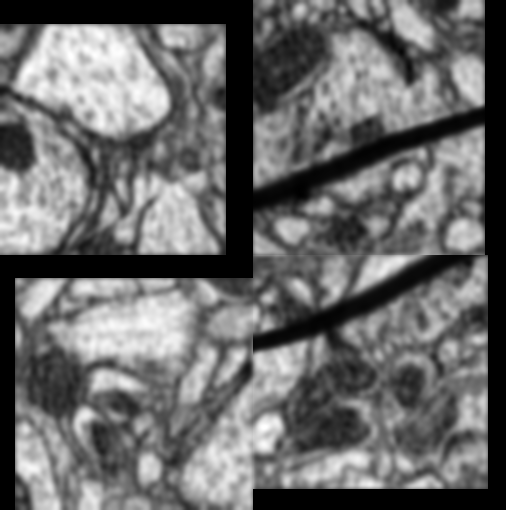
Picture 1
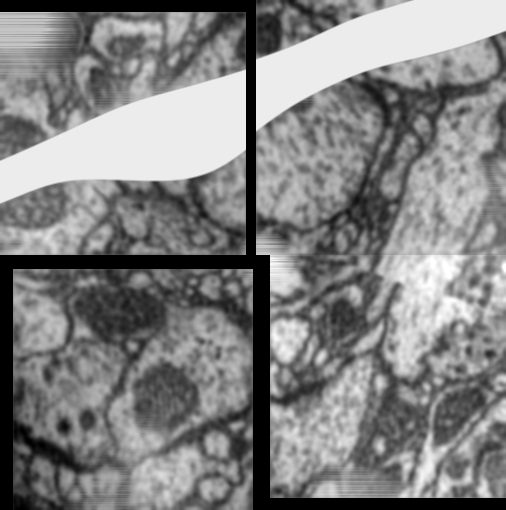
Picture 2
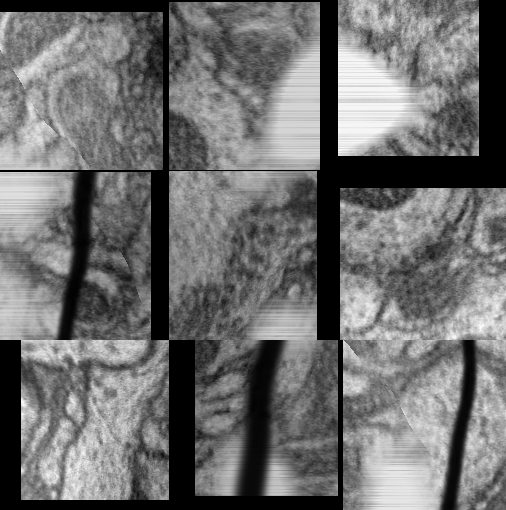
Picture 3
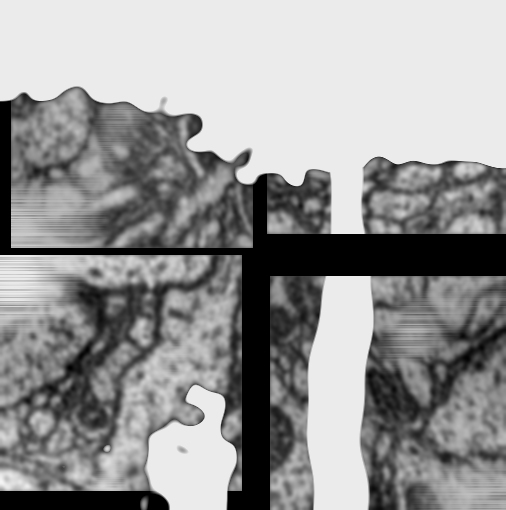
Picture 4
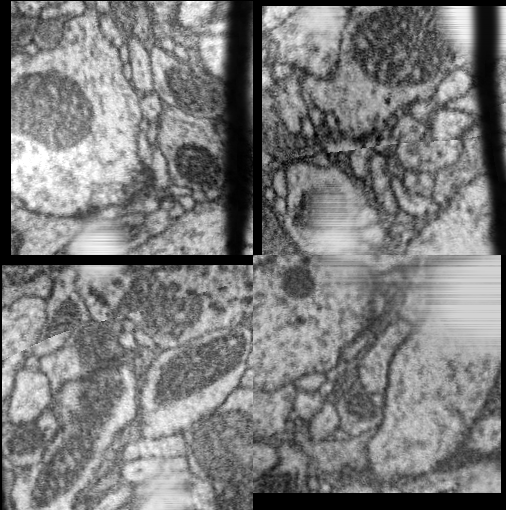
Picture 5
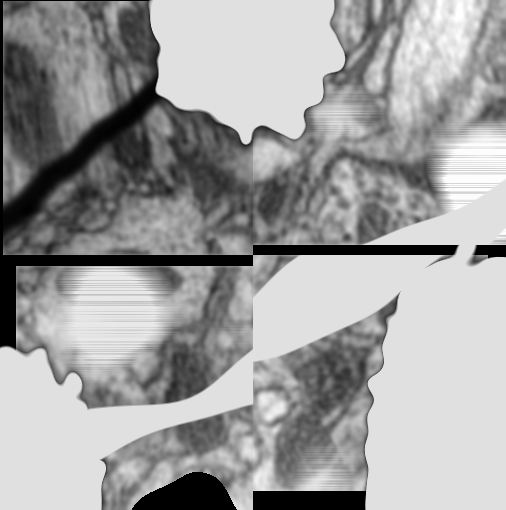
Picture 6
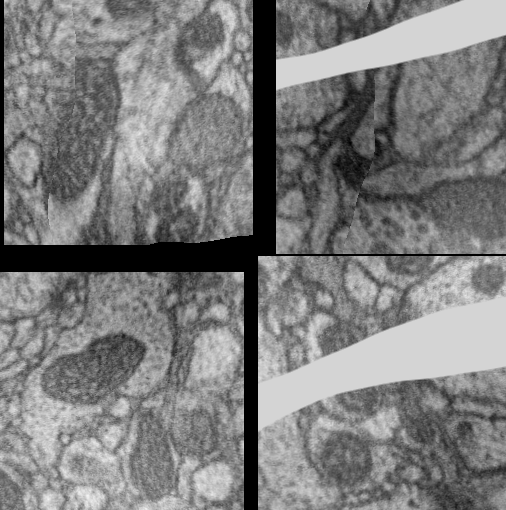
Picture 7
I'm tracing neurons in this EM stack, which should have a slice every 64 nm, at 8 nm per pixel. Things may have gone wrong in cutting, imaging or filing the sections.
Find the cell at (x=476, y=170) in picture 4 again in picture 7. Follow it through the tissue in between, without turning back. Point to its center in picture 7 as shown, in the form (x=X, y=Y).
(x=111, y=434)

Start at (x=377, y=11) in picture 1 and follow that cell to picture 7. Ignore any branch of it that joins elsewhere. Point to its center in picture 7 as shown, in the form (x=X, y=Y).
(x=412, y=473)

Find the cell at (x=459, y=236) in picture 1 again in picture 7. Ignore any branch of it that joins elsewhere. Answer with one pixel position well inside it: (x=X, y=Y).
(x=217, y=483)

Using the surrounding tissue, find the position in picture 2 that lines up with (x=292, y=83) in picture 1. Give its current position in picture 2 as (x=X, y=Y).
(x=129, y=329)

